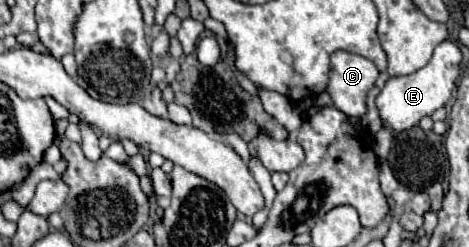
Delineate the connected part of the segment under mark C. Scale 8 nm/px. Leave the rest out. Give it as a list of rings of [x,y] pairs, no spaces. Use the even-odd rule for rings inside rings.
[[[338,50],[332,54],[330,84],[326,92],[332,96],[334,106],[348,118],[362,118],[366,114],[366,96],[374,88],[376,78],[378,68],[372,60]]]

